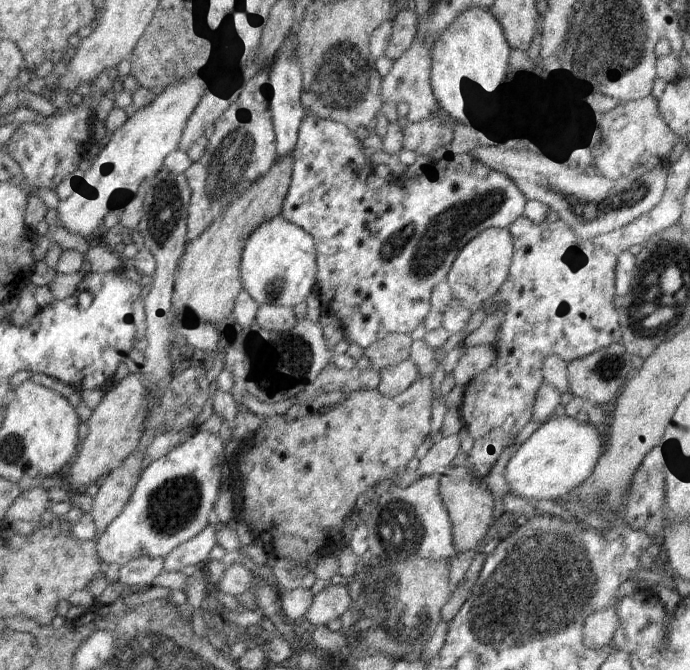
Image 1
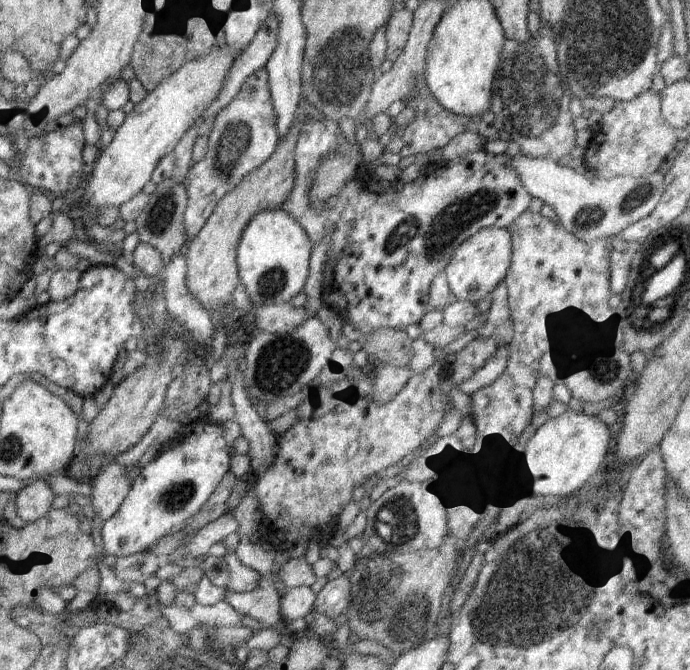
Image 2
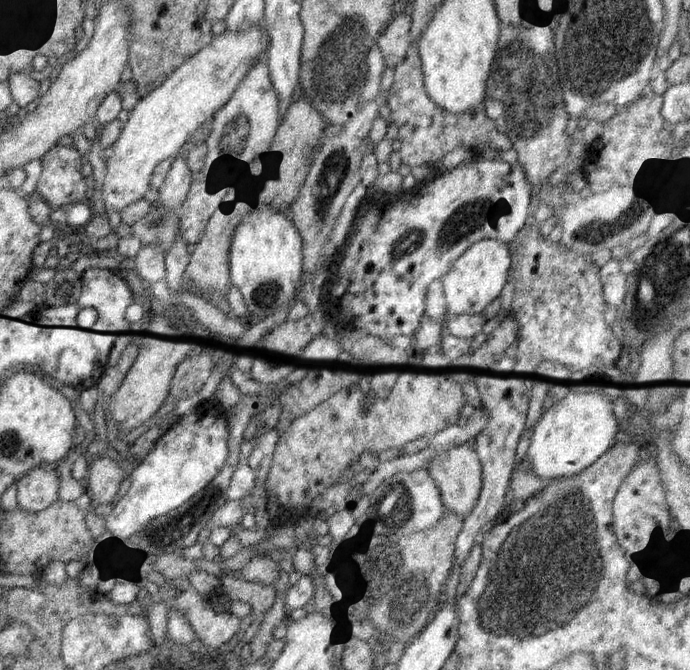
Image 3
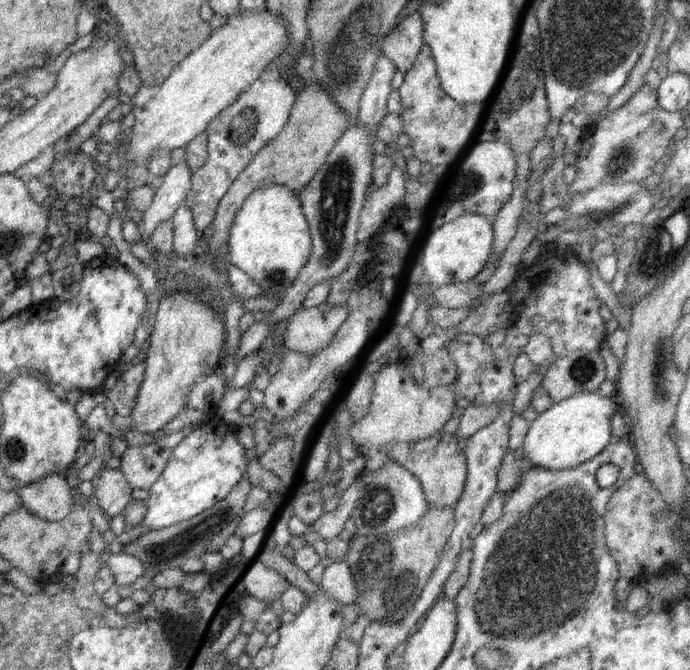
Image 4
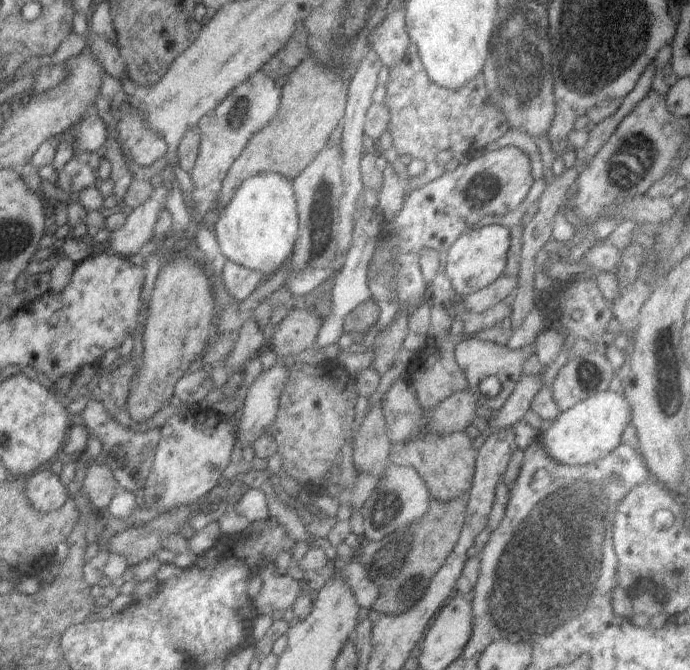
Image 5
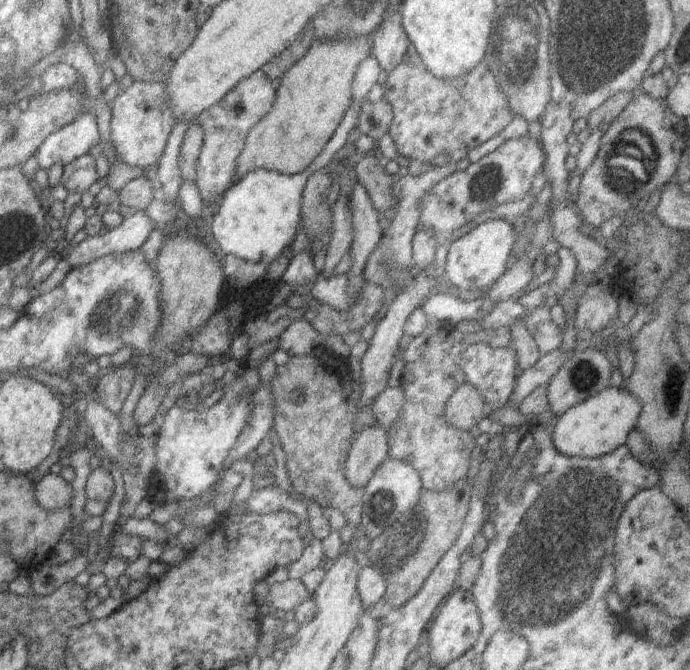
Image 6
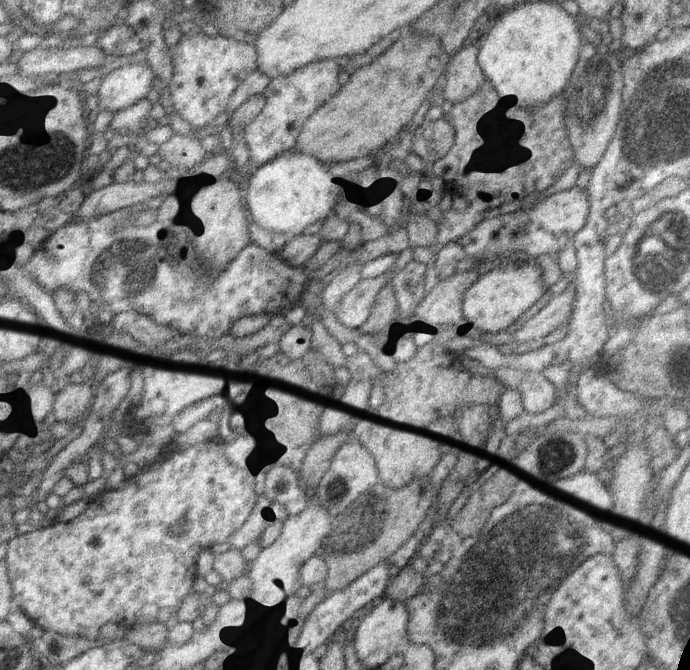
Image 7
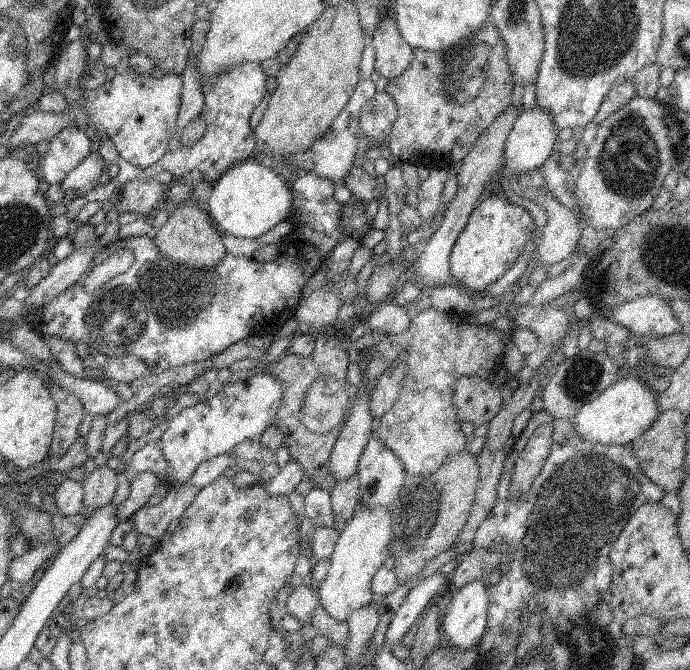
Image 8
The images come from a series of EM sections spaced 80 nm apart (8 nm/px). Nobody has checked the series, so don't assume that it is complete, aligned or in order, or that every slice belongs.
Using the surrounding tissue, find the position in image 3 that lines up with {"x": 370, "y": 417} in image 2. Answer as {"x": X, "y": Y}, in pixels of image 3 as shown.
{"x": 371, "y": 402}

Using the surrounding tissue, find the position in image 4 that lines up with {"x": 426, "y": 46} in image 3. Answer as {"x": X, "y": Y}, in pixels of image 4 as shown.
{"x": 440, "y": 47}

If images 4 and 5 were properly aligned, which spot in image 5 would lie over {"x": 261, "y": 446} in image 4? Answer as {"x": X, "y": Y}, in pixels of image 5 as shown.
{"x": 244, "y": 437}

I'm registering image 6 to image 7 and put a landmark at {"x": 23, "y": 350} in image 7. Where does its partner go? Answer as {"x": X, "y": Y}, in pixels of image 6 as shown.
{"x": 38, "y": 454}

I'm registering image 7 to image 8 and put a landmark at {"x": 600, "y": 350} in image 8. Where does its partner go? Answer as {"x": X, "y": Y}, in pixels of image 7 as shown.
{"x": 581, "y": 433}

